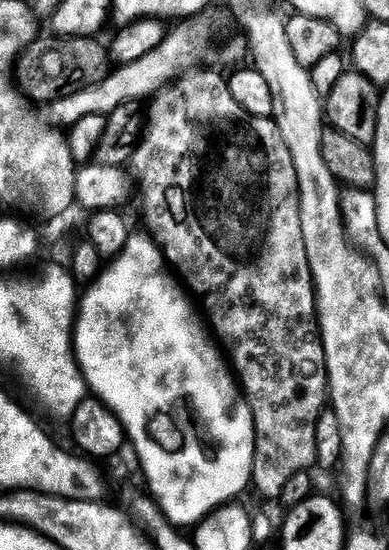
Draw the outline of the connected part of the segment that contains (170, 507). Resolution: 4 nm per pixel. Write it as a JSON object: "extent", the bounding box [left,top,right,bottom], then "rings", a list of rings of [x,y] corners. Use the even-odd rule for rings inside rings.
{"extent":[75,233,255,528],"rings":[[[130,233],[121,254],[114,257],[100,271],[99,277],[89,286],[91,288],[86,294],[84,291],[79,302],[79,313],[75,323],[75,353],[77,364],[85,376],[88,389],[115,412],[115,416],[123,424],[127,441],[134,445],[140,462],[139,470],[145,473],[145,478],[149,481],[148,493],[157,501],[159,508],[169,517],[169,521],[174,526],[193,528],[210,514],[216,513],[221,506],[236,503],[240,499],[237,497],[245,489],[247,491],[250,489],[253,480],[253,457],[255,456],[255,424],[249,403],[246,402],[244,393],[239,389],[238,379],[235,377],[226,355],[222,353],[218,343],[211,337],[202,315],[198,311],[198,315],[193,311],[192,304],[194,305],[194,303],[191,301],[190,295],[183,289],[182,283],[171,273],[161,250],[154,245],[146,233],[140,233]]]}

